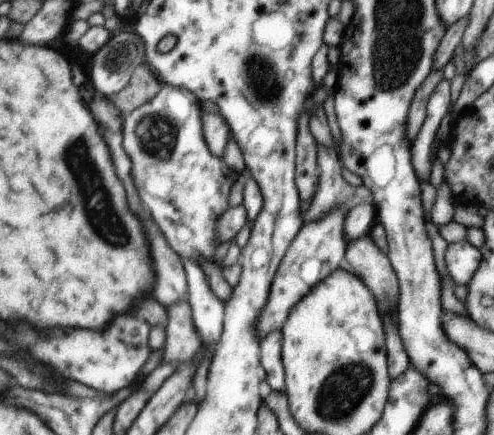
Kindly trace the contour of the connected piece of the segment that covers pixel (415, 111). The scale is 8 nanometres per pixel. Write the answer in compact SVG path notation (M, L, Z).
M431 72L427 80L420 86L415 93L415 99L412 102L411 109L408 111L407 138L409 146L413 144L419 130L423 128L425 118L427 117L428 99L432 97L433 90L440 85L442 72Z

